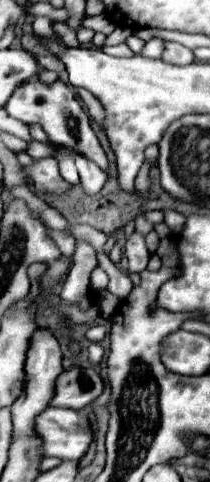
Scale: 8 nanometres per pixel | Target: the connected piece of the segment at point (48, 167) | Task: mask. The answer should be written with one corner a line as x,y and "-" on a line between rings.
41,158
29,166
23,166
23,176
31,180
39,192
47,194
65,194
71,186
61,178
55,158

